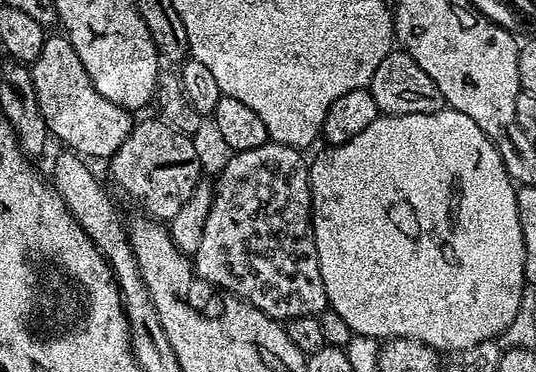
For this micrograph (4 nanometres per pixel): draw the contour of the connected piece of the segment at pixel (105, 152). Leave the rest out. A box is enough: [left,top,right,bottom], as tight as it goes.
[30,34,135,161]

